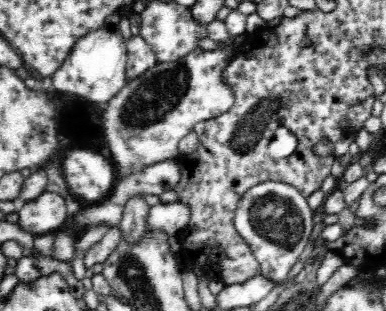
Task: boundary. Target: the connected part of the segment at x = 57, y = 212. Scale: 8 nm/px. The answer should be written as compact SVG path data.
M45 191L39 198L20 205L20 224L34 236L55 232L68 220L65 196Z

